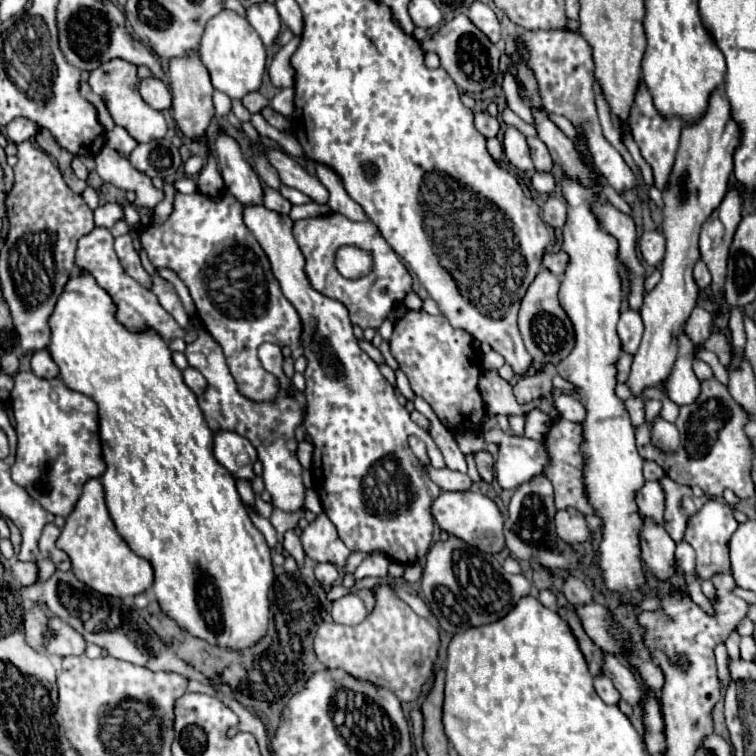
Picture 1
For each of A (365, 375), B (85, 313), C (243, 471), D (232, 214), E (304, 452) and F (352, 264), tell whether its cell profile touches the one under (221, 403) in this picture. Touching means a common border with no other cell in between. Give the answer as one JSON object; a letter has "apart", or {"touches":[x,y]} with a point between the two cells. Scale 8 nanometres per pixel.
{"A":{"touches":[305,400]},"B":{"touches":[204,416]},"C":{"touches":[242,436]},"D":{"touches":[260,362]},"E":{"touches":[298,458]},"F":"apart"}

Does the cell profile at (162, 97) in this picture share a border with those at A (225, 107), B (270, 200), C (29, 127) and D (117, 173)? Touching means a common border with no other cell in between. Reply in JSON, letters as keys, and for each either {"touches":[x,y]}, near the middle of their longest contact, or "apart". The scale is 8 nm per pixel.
{"A":"apart","B":"apart","C":"apart","D":"apart"}

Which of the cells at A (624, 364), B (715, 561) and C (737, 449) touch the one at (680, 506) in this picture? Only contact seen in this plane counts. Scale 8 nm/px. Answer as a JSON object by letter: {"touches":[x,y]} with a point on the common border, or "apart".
{"A":"apart","B":{"touches":[690,517]},"C":{"touches":[678,482]}}

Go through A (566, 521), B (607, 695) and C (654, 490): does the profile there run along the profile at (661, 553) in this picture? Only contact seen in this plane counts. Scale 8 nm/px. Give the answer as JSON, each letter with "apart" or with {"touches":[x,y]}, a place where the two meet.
{"A":"apart","B":"apart","C":{"touches":[653,522]}}

